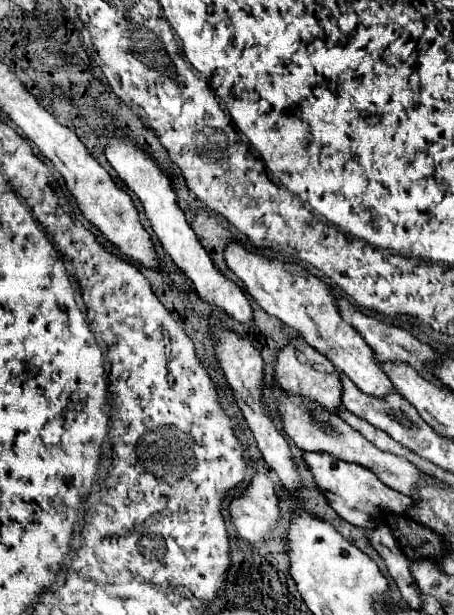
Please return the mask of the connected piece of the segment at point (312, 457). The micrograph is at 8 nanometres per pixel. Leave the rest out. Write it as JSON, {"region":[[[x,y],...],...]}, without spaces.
{"region":[[[306,452],[304,454],[306,464],[312,472],[312,476],[316,478],[318,486],[326,492],[330,506],[338,512],[340,518],[344,518],[346,522],[372,530],[376,528],[376,520],[386,514],[408,514],[408,510],[414,506],[414,500],[410,496],[404,496],[396,490],[388,490],[388,486],[384,486],[384,482],[380,482],[368,468],[364,466],[356,466],[338,458],[332,458],[330,454],[322,454],[322,452]]]}

